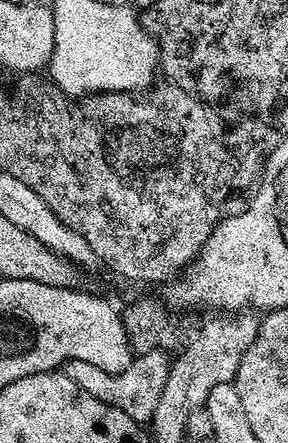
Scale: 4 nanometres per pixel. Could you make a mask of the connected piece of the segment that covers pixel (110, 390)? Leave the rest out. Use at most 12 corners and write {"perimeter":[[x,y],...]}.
{"perimeter":[[164,349],[138,354],[123,372],[83,360],[67,380],[145,424],[167,384]]}

